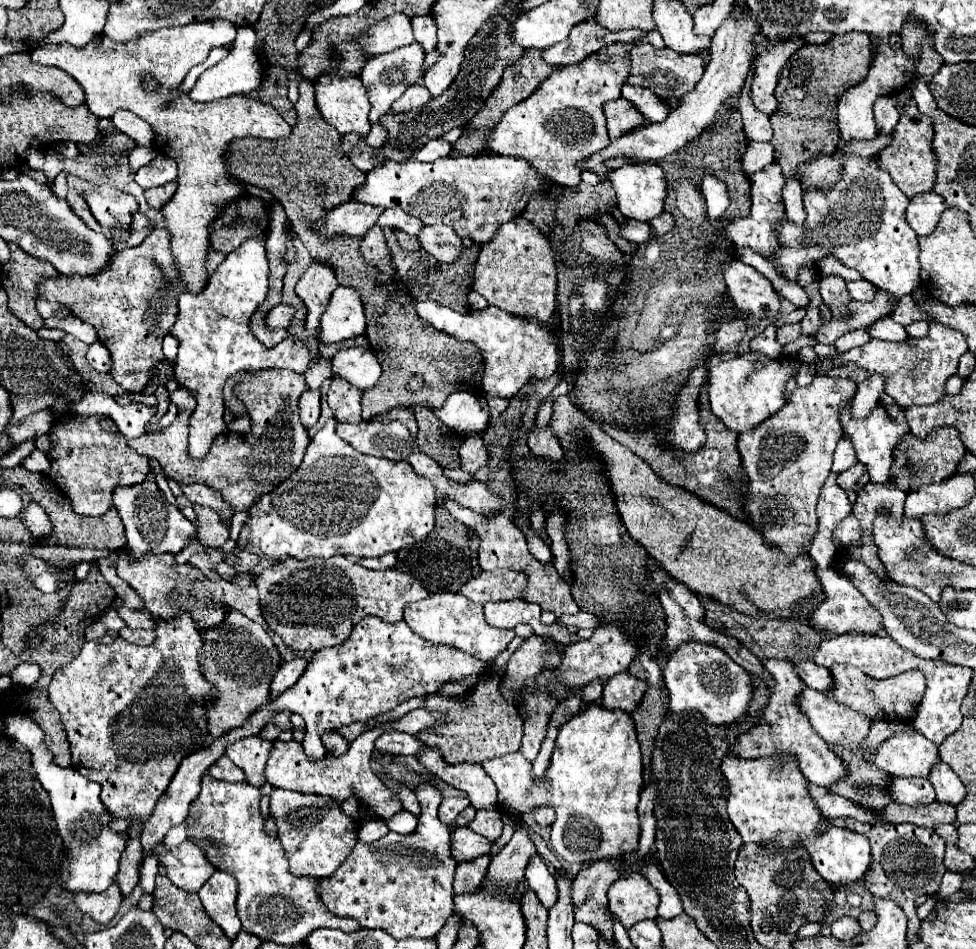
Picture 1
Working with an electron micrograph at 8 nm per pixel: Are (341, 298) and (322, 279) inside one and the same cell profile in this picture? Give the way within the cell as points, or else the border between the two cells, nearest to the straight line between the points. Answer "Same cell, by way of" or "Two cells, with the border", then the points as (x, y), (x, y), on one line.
Two cells, with the border (319, 339), (321, 330), (320, 318), (328, 309), (330, 297), (339, 285)

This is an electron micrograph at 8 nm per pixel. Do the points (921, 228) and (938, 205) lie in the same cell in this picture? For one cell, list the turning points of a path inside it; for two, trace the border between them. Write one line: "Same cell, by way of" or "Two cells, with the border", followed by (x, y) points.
Same cell, by way of (925, 215)

